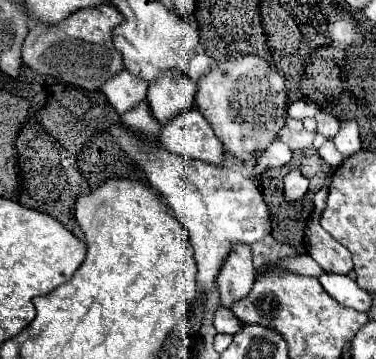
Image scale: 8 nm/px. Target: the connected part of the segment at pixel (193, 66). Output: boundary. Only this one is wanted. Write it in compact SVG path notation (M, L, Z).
M201 50L201 52L197 52L197 56L191 60L187 74L197 82L205 72L209 72L209 68L211 68L211 58L205 54L205 50Z

